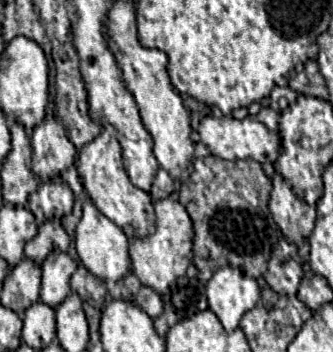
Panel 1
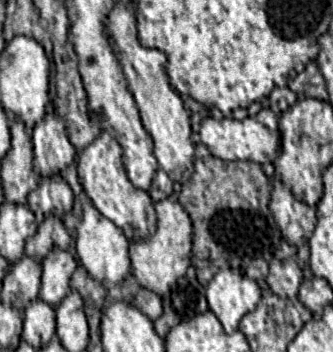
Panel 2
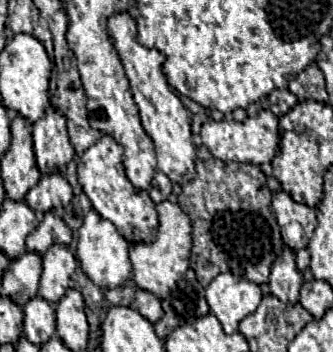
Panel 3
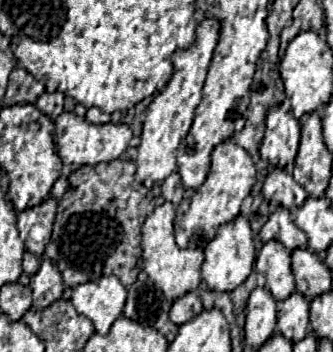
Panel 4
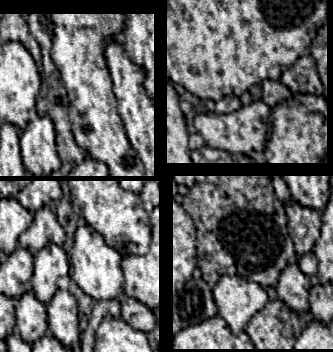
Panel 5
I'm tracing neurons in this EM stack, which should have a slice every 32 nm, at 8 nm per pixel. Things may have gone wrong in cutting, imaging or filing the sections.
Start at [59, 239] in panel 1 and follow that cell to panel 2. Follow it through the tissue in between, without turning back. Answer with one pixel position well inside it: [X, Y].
[52, 234]

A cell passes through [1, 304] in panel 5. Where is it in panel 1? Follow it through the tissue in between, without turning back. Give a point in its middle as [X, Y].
[4, 332]

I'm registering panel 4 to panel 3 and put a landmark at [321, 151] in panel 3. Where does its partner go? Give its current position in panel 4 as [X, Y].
[11, 151]

